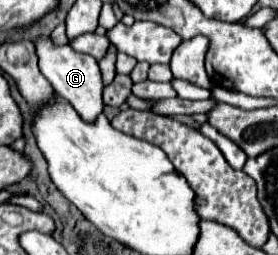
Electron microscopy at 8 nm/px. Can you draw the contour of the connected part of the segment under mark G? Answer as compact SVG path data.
M41 35L33 43L39 57L39 69L45 75L45 79L51 83L55 93L67 99L81 119L95 121L97 115L103 111L103 99L101 99L103 81L101 81L101 71L97 61L91 55L77 53L71 45L55 45L49 35Z

